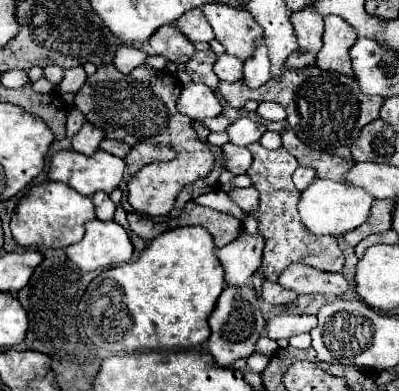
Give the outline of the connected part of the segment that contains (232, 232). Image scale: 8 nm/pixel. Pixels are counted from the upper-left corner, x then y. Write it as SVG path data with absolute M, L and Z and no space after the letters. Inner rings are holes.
M191 202L191 216L181 218L181 224L203 224L209 230L209 234L213 236L215 248L229 244L243 230L241 222L237 218L211 210L211 208L205 208L205 206L199 206L195 202Z

